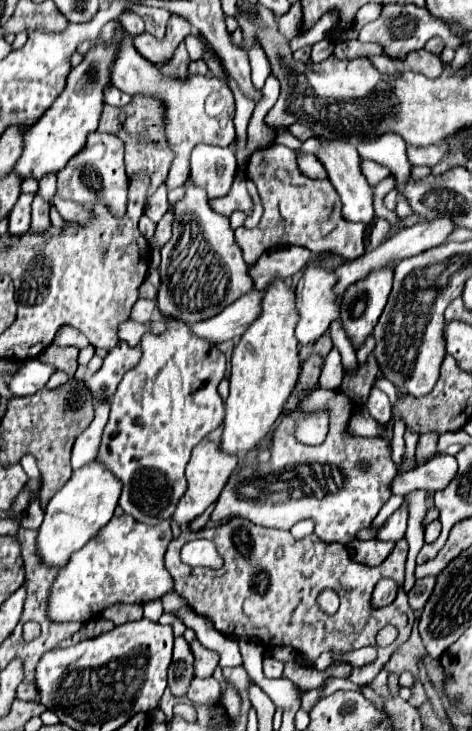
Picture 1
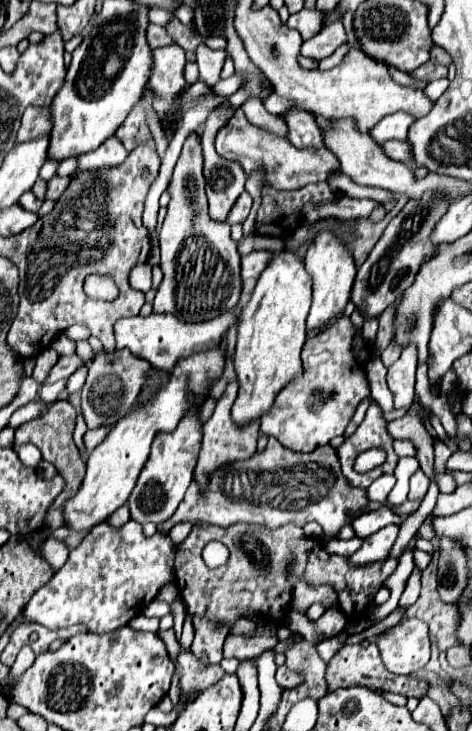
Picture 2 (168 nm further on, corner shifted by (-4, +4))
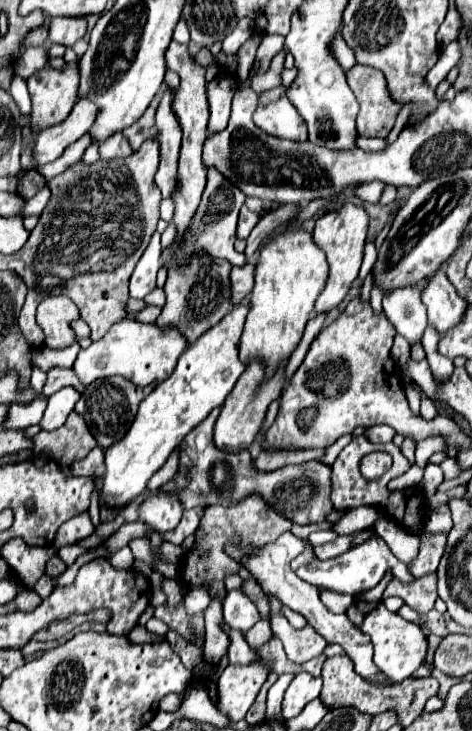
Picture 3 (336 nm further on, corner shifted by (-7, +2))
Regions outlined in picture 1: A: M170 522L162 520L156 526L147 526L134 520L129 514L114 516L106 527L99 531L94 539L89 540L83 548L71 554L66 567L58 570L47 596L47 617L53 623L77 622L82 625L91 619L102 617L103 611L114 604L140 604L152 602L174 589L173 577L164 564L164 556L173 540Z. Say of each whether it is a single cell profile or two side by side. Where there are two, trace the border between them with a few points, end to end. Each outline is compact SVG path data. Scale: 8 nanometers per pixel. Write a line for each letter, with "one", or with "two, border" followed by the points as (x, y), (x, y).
A: one

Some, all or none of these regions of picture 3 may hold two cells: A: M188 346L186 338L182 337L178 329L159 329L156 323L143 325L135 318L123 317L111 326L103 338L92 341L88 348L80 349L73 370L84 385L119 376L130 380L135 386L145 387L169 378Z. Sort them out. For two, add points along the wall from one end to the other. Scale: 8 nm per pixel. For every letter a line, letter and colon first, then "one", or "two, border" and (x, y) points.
A: one

